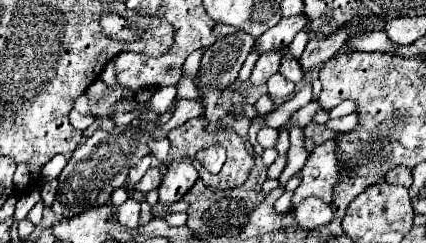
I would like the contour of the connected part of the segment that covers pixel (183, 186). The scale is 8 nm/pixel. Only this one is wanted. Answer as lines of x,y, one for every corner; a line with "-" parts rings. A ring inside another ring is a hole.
175,161
167,175
163,177
163,183
159,187
159,203
161,205
173,205
177,203
197,181
197,169
191,165
191,161

